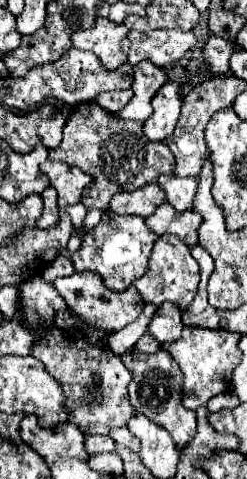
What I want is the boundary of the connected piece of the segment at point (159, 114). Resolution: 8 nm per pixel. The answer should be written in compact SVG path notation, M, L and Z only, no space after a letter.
M175 81L165 83L153 97L153 115L145 121L145 127L143 127L147 139L165 141L177 125L181 105L183 105L181 83L175 83Z

